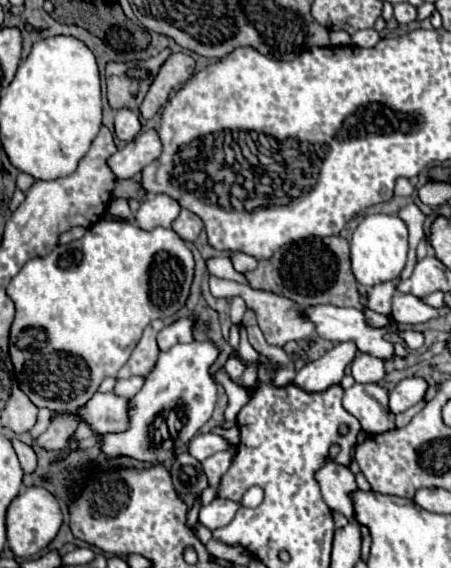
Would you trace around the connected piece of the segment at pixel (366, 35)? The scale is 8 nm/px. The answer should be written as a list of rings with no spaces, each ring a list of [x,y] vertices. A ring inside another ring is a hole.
[[[362,29],[352,35],[352,43],[358,47],[374,47],[378,41],[380,41],[380,35],[376,33],[376,29]]]

